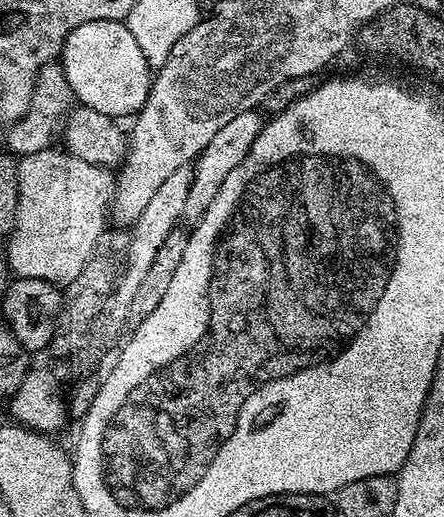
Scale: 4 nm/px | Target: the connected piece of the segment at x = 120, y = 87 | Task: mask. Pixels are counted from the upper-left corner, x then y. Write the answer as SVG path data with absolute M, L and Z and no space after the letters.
M123 21L81 23L81 27L67 35L61 68L80 106L116 119L138 114L147 102L153 80L153 66L145 59L141 47L137 47L137 39L133 39Z

